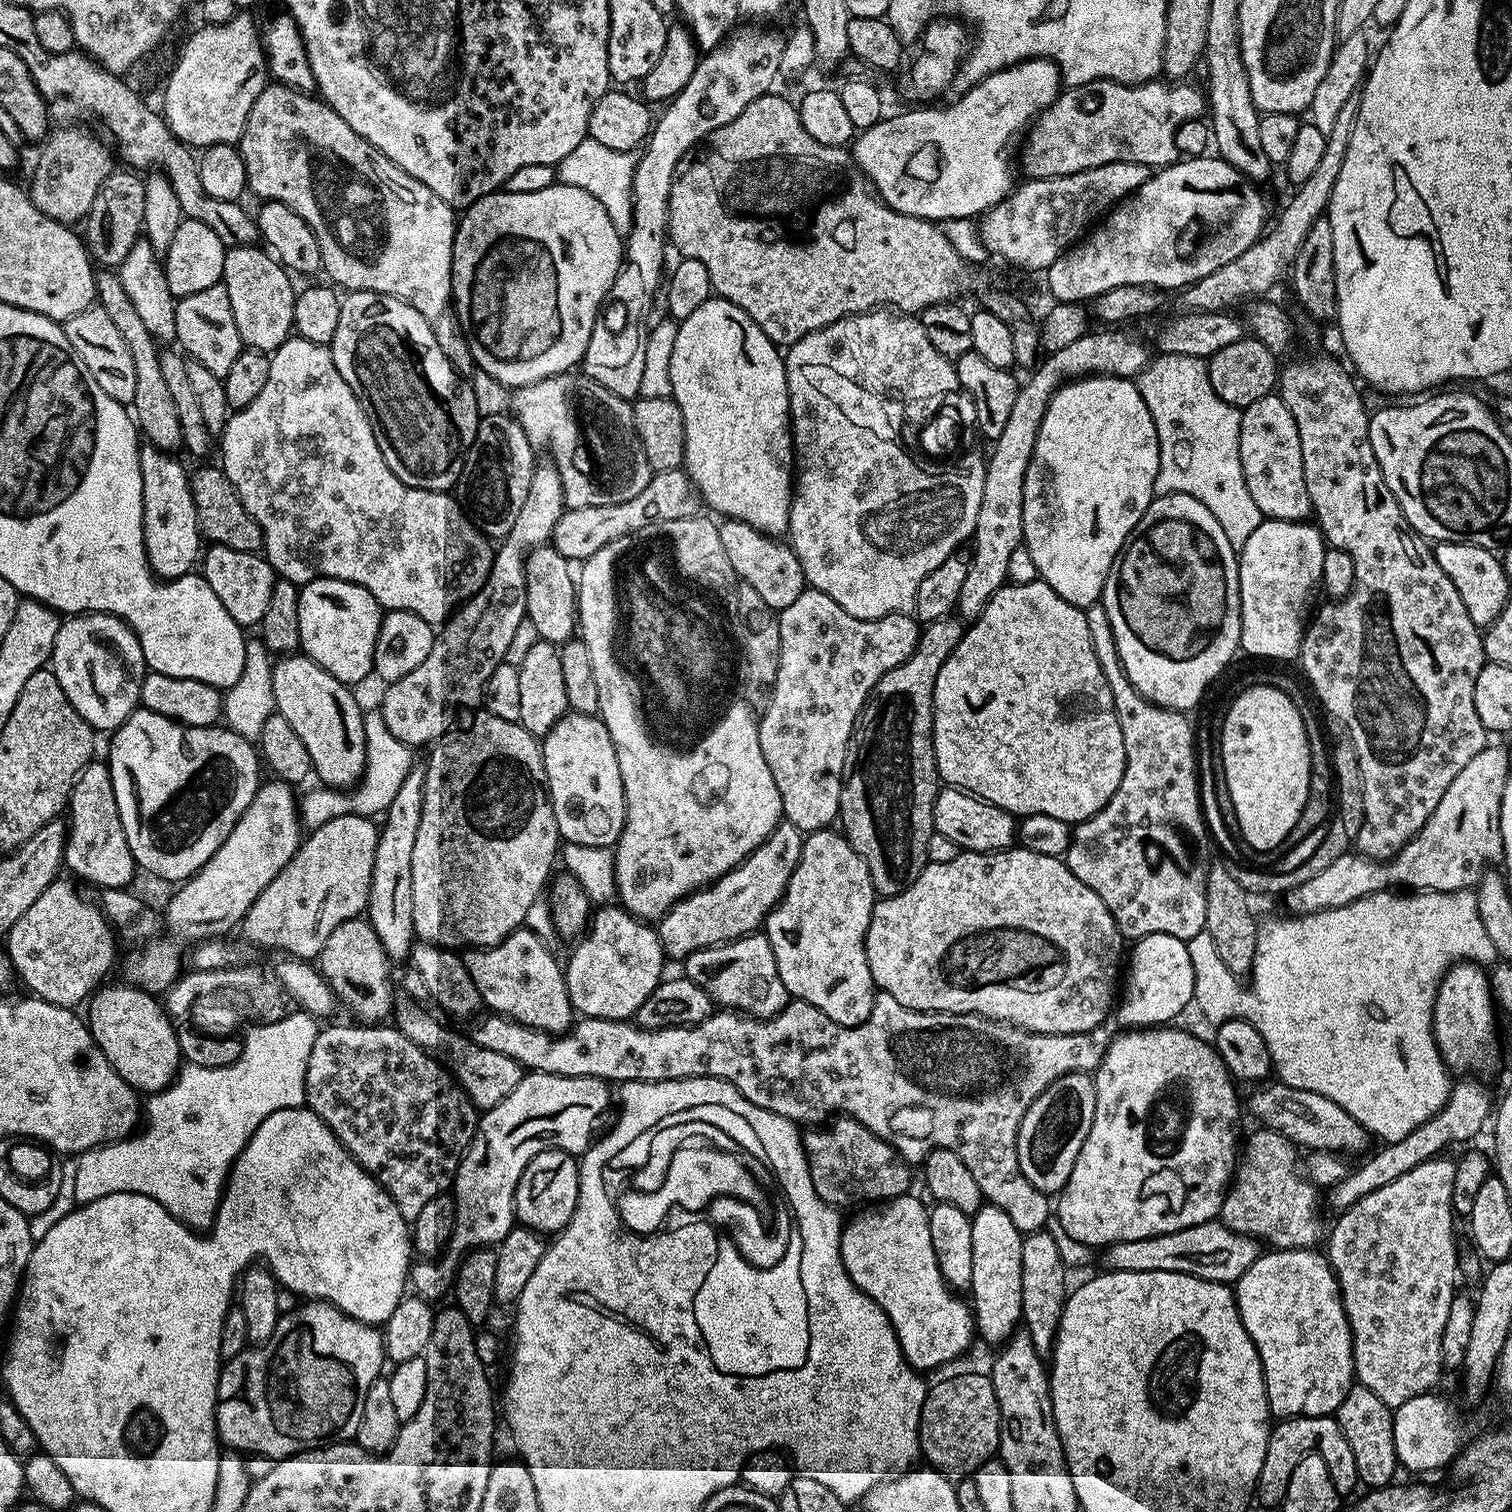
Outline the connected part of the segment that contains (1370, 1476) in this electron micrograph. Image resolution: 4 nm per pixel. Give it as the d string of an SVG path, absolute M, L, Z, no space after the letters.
M1356 1382L1346 1394L1346 1398L1342 1398L1334 1415L1346 1442L1350 1442L1350 1451L1354 1454L1354 1466L1358 1466L1359 1483L1368 1490L1384 1488L1387 1484L1393 1483L1397 1479L1396 1472L1398 1473L1398 1461L1394 1450L1393 1409L1388 1408L1386 1402L1382 1402L1382 1398L1378 1398L1378 1394L1374 1394L1374 1390L1370 1390L1365 1384Z

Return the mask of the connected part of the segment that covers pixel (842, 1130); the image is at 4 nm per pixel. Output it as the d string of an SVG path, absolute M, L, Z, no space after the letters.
M833 1119L823 1126L805 1131L802 1139L814 1190L818 1190L818 1198L837 1209L845 1210L851 1204L868 1206L873 1202L892 1200L911 1189L908 1187L912 1184L913 1169L908 1161L857 1120Z

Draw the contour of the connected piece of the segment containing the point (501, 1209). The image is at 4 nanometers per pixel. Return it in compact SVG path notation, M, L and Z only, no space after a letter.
M528 1072L518 1082L518 1086L514 1086L514 1091L506 1097L502 1098L502 1102L498 1102L498 1106L487 1109L479 1117L476 1133L472 1139L472 1145L464 1151L464 1157L462 1162L458 1166L456 1171L456 1179L454 1181L454 1195L456 1198L456 1225L454 1226L454 1234L452 1240L448 1243L447 1251L443 1253L439 1258L424 1258L419 1262L413 1263L410 1269L410 1288L415 1295L421 1296L422 1299L429 1302L436 1302L439 1296L449 1295L450 1289L453 1287L456 1278L456 1269L462 1259L462 1254L467 1254L478 1248L487 1248L489 1246L499 1246L502 1242L502 1238L506 1238L506 1234L510 1234L510 1230L517 1223L516 1218L516 1187L518 1182L522 1178L522 1174L526 1170L526 1166L530 1166L530 1162L538 1154L542 1154L546 1150L551 1148L557 1148L563 1152L570 1153L571 1156L579 1157L588 1149L589 1144L593 1143L594 1135L592 1131L596 1128L596 1123L600 1120L600 1115L608 1108L608 1088L610 1088L609 1081L599 1080L598 1078L590 1078L589 1076L583 1076L582 1078L570 1078L569 1076L559 1076L558 1074L546 1074L545 1072Z

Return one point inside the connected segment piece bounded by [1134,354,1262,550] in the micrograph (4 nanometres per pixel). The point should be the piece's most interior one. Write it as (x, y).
(1198, 434)

